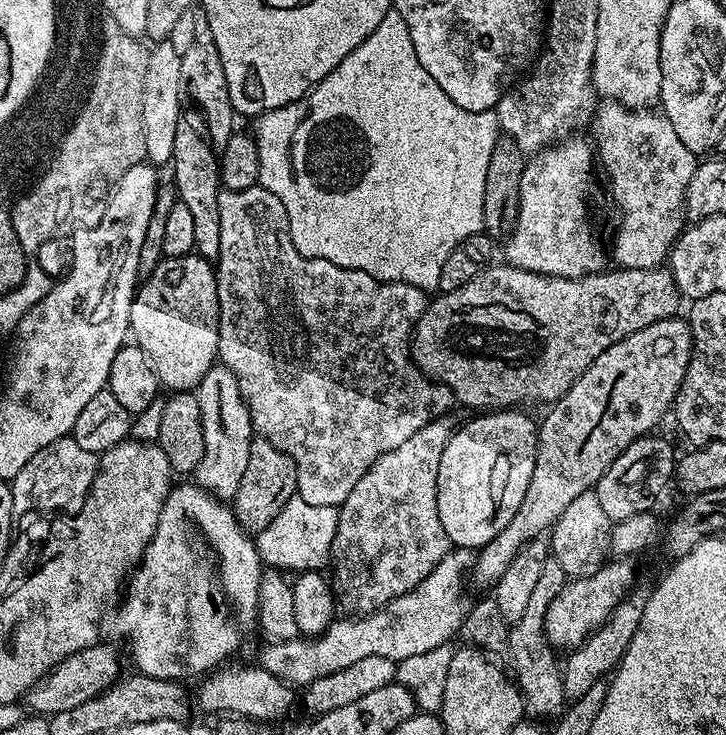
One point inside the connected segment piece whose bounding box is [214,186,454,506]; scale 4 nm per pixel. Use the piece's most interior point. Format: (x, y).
(322, 357)

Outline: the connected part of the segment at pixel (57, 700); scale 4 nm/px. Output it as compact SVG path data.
M97 642L91 648L75 652L68 656L61 664L57 664L44 679L39 680L26 693L27 707L33 713L45 718L52 717L56 712L71 710L87 699L102 694L111 684L116 683L121 675L120 664L116 661L116 652L105 642Z

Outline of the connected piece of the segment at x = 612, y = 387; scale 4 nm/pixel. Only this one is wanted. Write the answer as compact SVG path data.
M673 318L654 322L643 330L634 330L622 342L614 342L610 350L598 354L588 369L576 379L574 386L566 390L561 400L555 401L552 408L538 424L536 438L536 461L534 474L530 474L530 486L526 486L526 498L522 498L522 506L514 518L491 542L475 553L470 569L470 580L480 588L491 589L506 574L506 566L514 562L518 550L524 544L543 537L562 518L562 510L578 498L578 494L590 492L610 470L613 462L623 454L626 446L630 446L639 436L649 435L652 428L664 415L669 415L675 405L676 395L680 389L682 378L686 378L686 366L692 353L692 331L687 319Z

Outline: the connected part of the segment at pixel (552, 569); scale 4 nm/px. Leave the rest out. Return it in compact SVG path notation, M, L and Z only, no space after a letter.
M549 558L542 566L542 574L530 594L526 610L522 610L522 614L515 617L514 623L508 630L506 657L508 656L509 662L512 663L510 676L524 699L525 713L532 718L540 718L536 716L556 718L566 707L562 664L559 659L556 661L557 653L544 634L546 610L550 610L550 602L558 598L565 583L566 577L562 566L558 566L556 560Z

